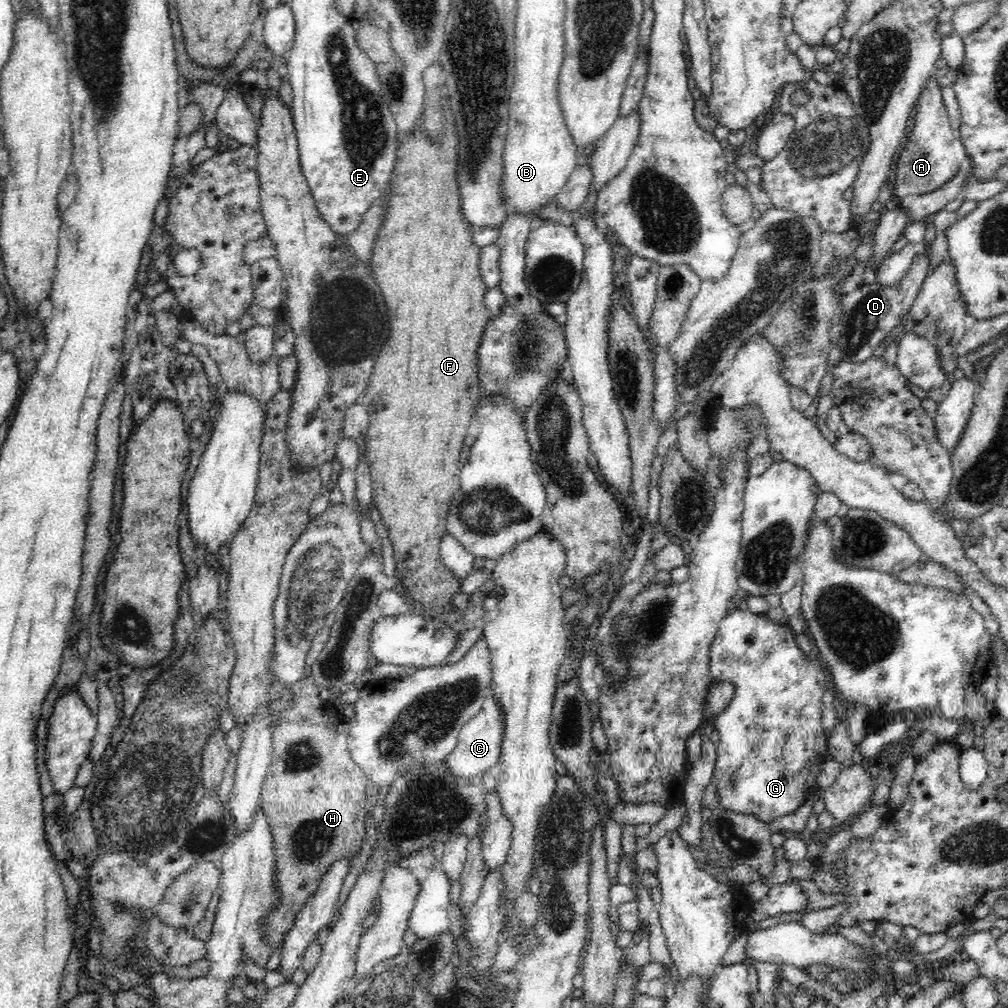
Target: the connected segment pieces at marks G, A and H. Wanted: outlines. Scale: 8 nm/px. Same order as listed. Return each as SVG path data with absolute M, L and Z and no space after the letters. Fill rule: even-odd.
M738 609L731 610L726 618L722 620L718 632L711 642L711 647L709 648L709 669L715 683L730 682L736 689L728 706L711 718L711 726L720 735L716 746L716 762L710 779L714 790L716 790L715 802L719 802L722 808L727 808L732 812L755 814L760 821L764 821L766 825L769 825L776 818L792 814L796 808L800 808L818 789L816 778L818 778L818 773L824 764L824 758L826 758L828 750L828 736L824 733L821 723L822 710L824 709L823 695L824 690L826 690L826 674L824 672L828 671L819 658L807 659L800 647L796 645L796 635L794 635L794 632L786 623L776 622L772 614L756 615L749 612L749 610Z
M932 75L922 90L917 101L916 124L908 144L898 156L896 162L894 190L899 200L911 195L929 194L942 184L946 184L950 178L956 176L960 170L962 161L967 156L965 147L957 138L950 126L948 112L943 102L942 88Z
M303 677L302 680L298 680L298 682L294 684L294 688L291 689L290 701L287 702L286 708L278 714L278 726L273 730L273 758L270 761L266 778L261 788L261 808L264 809L266 818L269 818L270 828L272 828L273 851L276 855L276 868L274 869L276 869L276 877L278 877L278 887L280 887L280 891L282 892L281 904L278 906L276 912L270 914L270 918L268 918L268 922L266 922L266 928L264 928L264 935L268 935L270 950L278 948L280 942L283 942L285 934L294 926L294 922L296 922L296 914L298 914L300 908L304 906L304 902L308 900L309 896L314 894L314 890L318 888L318 884L320 884L323 874L328 872L328 868L332 866L334 862L338 862L340 858L344 858L344 856L349 856L351 860L354 860L354 858L360 854L360 848L362 848L364 836L366 836L366 814L371 812L372 808L378 804L378 800L380 800L381 796L379 790L370 782L370 779L364 774L364 771L351 757L351 752L348 748L349 721L338 721L336 716L332 716L332 714L328 714L328 712L324 712L322 709L326 708L326 706L324 706L325 702L318 697L322 690L323 689L318 686L318 684L315 684L315 681L311 677Z

